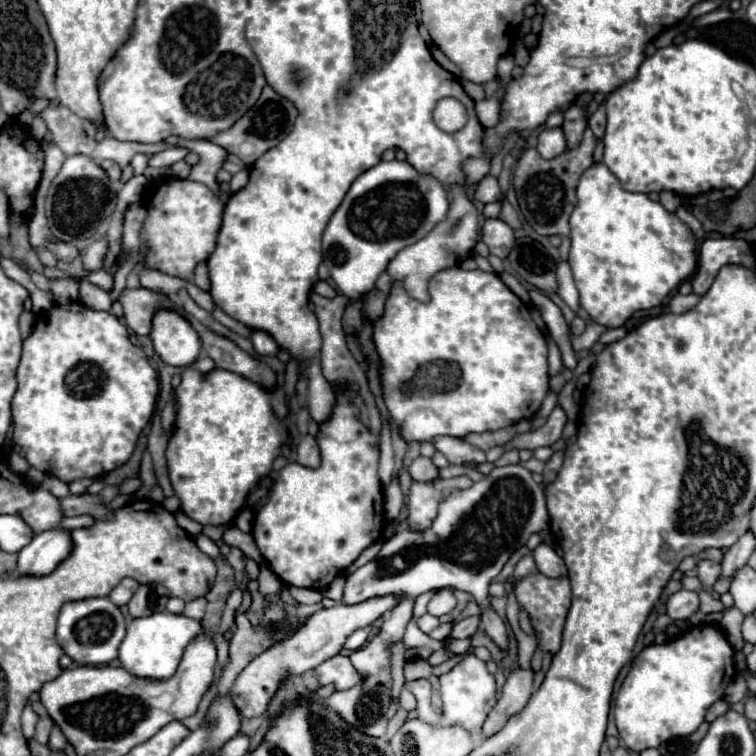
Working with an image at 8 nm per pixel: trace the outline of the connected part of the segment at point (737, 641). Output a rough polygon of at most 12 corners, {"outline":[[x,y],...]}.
{"outline":[[734,606],[724,612],[720,628],[734,650],[744,646],[740,632],[742,612]]}

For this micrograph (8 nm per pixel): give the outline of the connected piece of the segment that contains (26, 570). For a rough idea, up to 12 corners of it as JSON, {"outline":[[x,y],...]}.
{"outline":[[46,530],[18,552],[18,574],[50,574],[72,550],[68,530]]}

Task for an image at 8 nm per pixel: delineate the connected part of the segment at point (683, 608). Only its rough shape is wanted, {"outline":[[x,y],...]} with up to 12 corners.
{"outline":[[680,590],[668,598],[672,622],[698,612],[698,594]]}

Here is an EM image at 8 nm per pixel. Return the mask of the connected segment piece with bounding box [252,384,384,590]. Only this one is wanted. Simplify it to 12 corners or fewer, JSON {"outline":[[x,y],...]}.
{"outline":[[334,384],[320,466],[288,462],[252,536],[324,590],[382,538],[378,436]]}

